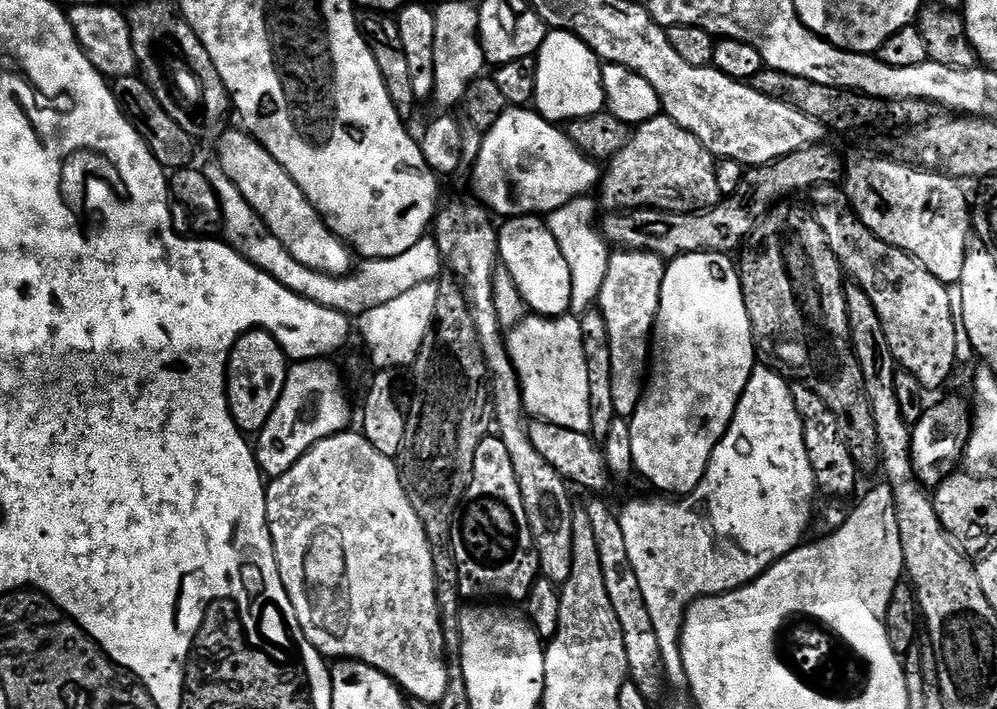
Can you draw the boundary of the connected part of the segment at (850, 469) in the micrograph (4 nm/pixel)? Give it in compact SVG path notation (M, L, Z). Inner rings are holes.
M796 382L791 385L794 406L798 410L798 418L802 418L802 438L806 438L806 454L810 454L810 466L816 475L816 486L821 493L828 496L848 496L856 488L858 469L850 454L850 446L846 446L846 438L842 438L842 426L838 426L838 418L810 386Z

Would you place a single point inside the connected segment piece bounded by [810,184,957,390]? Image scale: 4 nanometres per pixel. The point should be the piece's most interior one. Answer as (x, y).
(914, 308)

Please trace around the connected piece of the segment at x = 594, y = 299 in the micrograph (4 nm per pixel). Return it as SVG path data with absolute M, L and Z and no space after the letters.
M591 195L579 196L566 206L549 213L546 223L570 266L570 312L579 318L597 307L602 294L602 282L606 282L606 270L610 266L610 245L598 227L598 204Z

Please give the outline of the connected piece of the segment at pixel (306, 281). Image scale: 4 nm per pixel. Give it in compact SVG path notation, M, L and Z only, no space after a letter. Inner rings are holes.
M218 162L203 165L206 182L214 186L214 194L218 194L218 202L222 206L223 239L238 254L242 254L254 266L258 266L266 274L270 274L286 290L306 298L310 302L318 302L327 308L336 308L349 318L359 318L366 310L374 310L374 306L382 306L399 298L414 286L422 286L422 282L433 282L441 275L442 257L436 245L435 235L423 236L417 244L410 246L406 254L398 254L395 258L382 258L381 260L364 260L355 270L345 276L327 276L318 270L310 270L270 234L266 222L254 214L254 206L242 198L238 186L226 178L222 166Z

